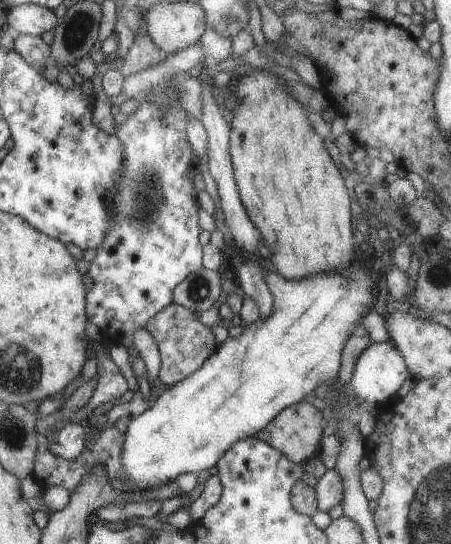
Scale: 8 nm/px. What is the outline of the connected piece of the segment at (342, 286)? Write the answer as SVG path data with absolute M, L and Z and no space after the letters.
M354 263L351 267L348 267L344 273L316 273L312 277L304 277L304 279L284 279L277 273L271 273L264 270L264 279L270 289L270 293L273 295L272 311L270 311L268 317L260 316L258 321L246 325L242 334L236 338L228 337L226 341L223 341L218 345L216 351L204 361L204 365L173 385L171 388L165 390L165 393L158 395L157 400L152 407L144 411L141 415L134 416L134 419L130 421L128 425L128 431L124 435L124 443L122 443L122 465L124 465L124 481L134 487L134 489L140 489L140 491L146 491L146 489L152 489L152 487L158 487L162 483L168 483L176 481L178 475L182 473L194 473L197 474L204 469L210 469L217 465L217 461L228 451L230 445L237 441L243 440L247 437L256 436L256 433L260 429L264 429L265 425L268 425L269 421L272 421L273 417L276 417L277 413L280 413L282 409L286 409L289 405L294 405L296 402L304 399L308 393L313 393L314 389L321 384L337 377L337 372L341 365L341 353L343 347L346 345L346 341L350 339L350 335L355 331L355 328L360 321L362 321L362 313L367 310L367 305L372 302L372 293L376 292L371 276L368 272L362 269L356 269Z

